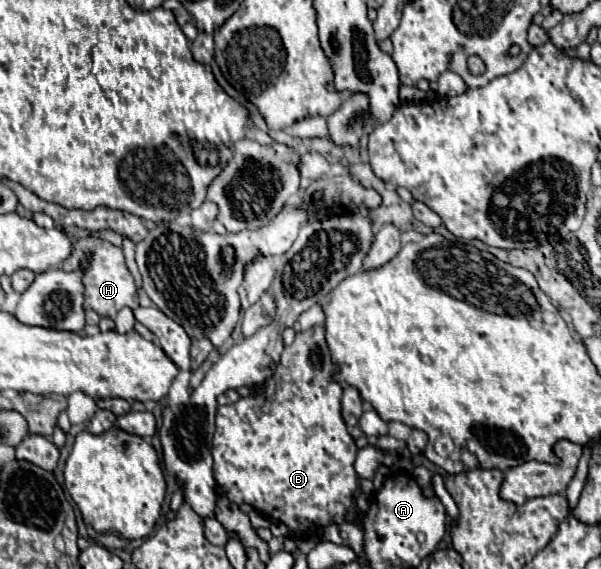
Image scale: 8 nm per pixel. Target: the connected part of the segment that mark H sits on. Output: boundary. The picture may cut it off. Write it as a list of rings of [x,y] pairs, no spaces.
[[[83,237],[75,241],[75,247],[69,255],[69,259],[65,259],[63,269],[65,271],[75,271],[79,269],[79,263],[83,259],[85,251],[93,251],[93,263],[87,269],[87,273],[83,275],[83,285],[85,285],[85,309],[95,311],[99,317],[109,317],[115,319],[117,313],[123,307],[131,307],[137,309],[139,307],[139,299],[137,299],[137,287],[135,287],[135,279],[131,275],[131,271],[125,265],[125,257],[123,257],[123,249],[115,247],[103,239],[95,239],[95,237]]]

